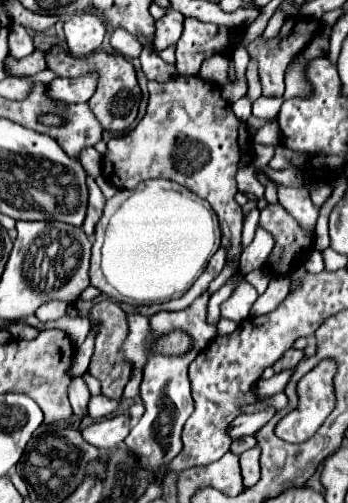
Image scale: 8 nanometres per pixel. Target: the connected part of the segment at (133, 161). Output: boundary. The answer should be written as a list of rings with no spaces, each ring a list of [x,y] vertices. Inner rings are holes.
[[[175,75],[165,85],[149,81],[147,115],[129,133],[109,139],[103,175],[117,189],[135,189],[145,179],[163,177],[197,193],[209,201],[219,217],[223,245],[229,249],[227,259],[237,259],[241,253],[243,213],[235,203],[235,175],[253,161],[251,147],[247,125],[235,117],[231,103],[223,99],[215,83],[205,81],[201,75]]]

